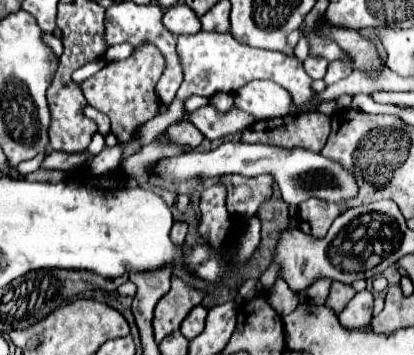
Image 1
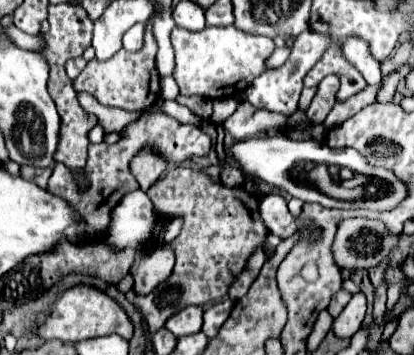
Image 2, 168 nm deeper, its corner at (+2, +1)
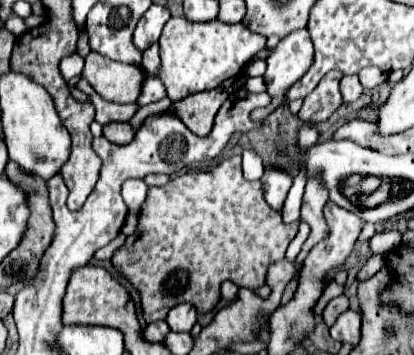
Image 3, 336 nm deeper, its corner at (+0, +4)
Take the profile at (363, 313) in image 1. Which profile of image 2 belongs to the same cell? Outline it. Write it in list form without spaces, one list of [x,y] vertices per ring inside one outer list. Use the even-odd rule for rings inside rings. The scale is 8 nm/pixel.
[[[354,293],[350,303],[334,319],[334,325],[332,325],[334,335],[340,339],[350,339],[360,329],[364,315],[366,315],[366,297],[362,293]]]

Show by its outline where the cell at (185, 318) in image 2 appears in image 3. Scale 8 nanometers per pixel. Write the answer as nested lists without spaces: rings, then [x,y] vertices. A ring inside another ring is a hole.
[[[178,304],[168,312],[168,326],[172,332],[190,332],[198,320],[198,312],[192,304]]]

